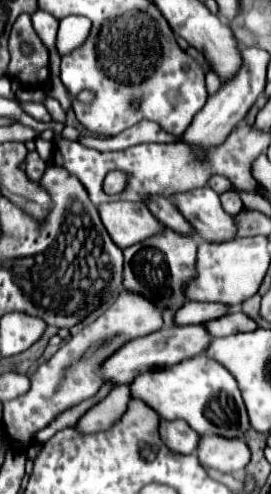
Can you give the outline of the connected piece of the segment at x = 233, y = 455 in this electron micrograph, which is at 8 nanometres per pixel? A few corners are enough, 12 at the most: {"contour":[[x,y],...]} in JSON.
{"contour":[[202,436],[204,468],[238,474],[250,462],[244,440]]}

